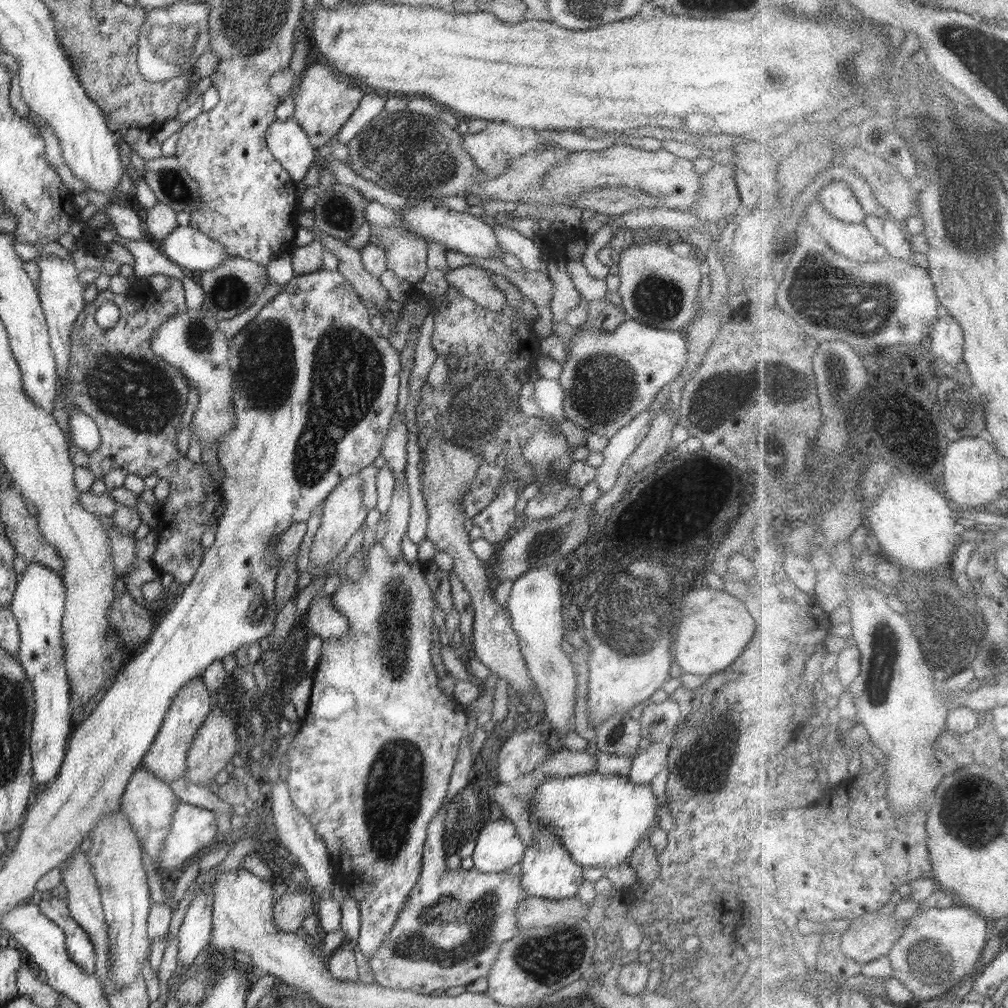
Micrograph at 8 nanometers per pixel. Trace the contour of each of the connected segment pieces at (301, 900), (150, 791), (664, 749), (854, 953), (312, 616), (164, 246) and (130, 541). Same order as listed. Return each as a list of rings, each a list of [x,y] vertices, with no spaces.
[[[304,889],[284,893],[278,901],[273,901],[272,920],[278,932],[297,933],[304,919],[316,911],[316,904],[317,896],[313,890]]]
[[[138,767],[128,782],[124,794],[121,797],[122,813],[128,817],[134,833],[142,842],[146,854],[152,860],[152,864],[160,869],[160,852],[166,839],[166,834],[170,832],[172,826],[172,816],[178,806],[179,799],[171,790],[170,784],[162,782],[160,778],[154,778],[146,767]]]
[[[663,741],[660,743],[650,743],[650,745],[632,758],[631,769],[628,779],[632,784],[650,785],[660,772],[662,764],[666,762],[669,754],[669,743]]]
[[[866,913],[840,935],[842,951],[862,966],[888,956],[904,937],[909,922],[900,922],[895,913]]]
[[[324,591],[316,592],[306,609],[306,626],[324,641],[335,641],[349,635],[349,620],[336,610]]]
[[[178,225],[159,244],[161,251],[180,268],[209,271],[228,257],[225,248],[190,225]]]
[[[96,514],[102,521],[104,528],[107,530],[107,535],[110,539],[111,560],[114,563],[117,573],[122,575],[135,561],[135,542],[134,534],[122,534],[113,526],[112,517],[105,514]]]

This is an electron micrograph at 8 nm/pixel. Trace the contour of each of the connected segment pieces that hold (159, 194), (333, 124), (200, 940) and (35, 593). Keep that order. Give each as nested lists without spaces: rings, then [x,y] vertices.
[[[175,155],[151,158],[141,171],[146,184],[156,198],[176,212],[198,212],[203,205],[198,183],[182,168]]]
[[[309,64],[298,78],[292,93],[293,119],[308,133],[312,146],[318,149],[332,138],[336,138],[346,121],[358,109],[364,93],[364,88],[347,77],[338,75],[332,66]]]
[[[211,886],[202,889],[201,894],[196,895],[188,905],[186,917],[178,932],[179,964],[191,964],[194,959],[209,946],[212,932]]]
[[[36,562],[27,563],[9,604],[19,630],[17,658],[34,690],[33,725],[29,740],[35,789],[54,782],[67,751],[67,741],[75,726],[70,706],[70,689],[65,671],[61,622],[66,589],[60,574]]]

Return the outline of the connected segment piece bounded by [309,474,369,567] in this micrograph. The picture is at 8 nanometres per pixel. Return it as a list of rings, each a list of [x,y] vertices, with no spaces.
[[[356,474],[345,478],[322,502],[321,522],[310,547],[309,560],[318,566],[324,566],[338,556],[346,543],[365,524],[368,508],[363,503],[363,493],[367,488],[363,480]]]

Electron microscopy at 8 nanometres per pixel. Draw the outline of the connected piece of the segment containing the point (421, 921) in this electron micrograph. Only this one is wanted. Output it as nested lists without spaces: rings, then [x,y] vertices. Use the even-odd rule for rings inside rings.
[[[467,731],[460,741],[446,800],[428,826],[417,883],[404,902],[398,921],[386,935],[386,941],[376,954],[366,956],[375,982],[388,988],[430,995],[434,990],[445,991],[472,984],[489,975],[500,947],[521,930],[514,915],[519,902],[529,894],[522,888],[520,876],[509,872],[484,873],[476,868],[450,870],[446,866],[442,839],[446,804],[472,781],[472,765],[478,757],[470,751],[468,734]]]

